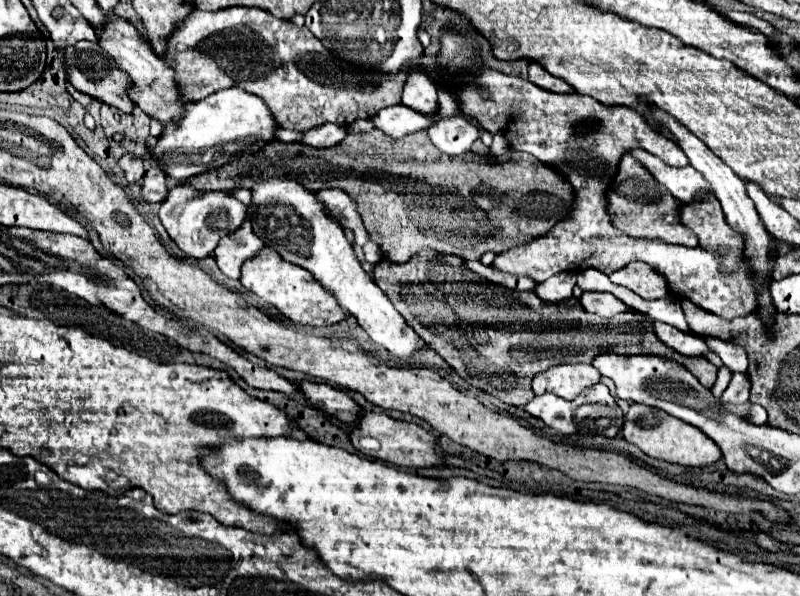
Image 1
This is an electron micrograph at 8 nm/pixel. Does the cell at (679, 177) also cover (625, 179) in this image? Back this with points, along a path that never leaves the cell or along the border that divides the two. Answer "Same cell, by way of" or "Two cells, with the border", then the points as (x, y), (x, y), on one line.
Two cells, with the border (630, 154), (640, 160), (641, 165), (644, 165), (654, 175), (654, 178), (668, 188), (682, 204)

